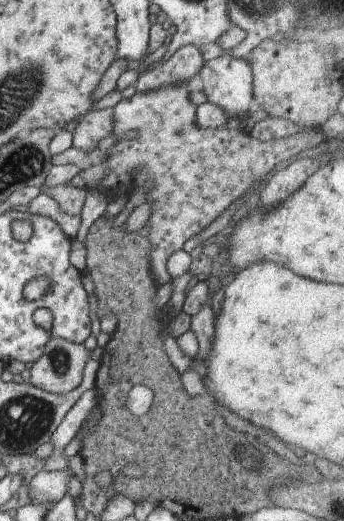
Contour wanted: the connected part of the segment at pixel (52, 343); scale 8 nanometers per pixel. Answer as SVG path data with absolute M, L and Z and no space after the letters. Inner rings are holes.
M51 337L45 345L41 356L37 357L31 365L28 365L29 384L32 387L41 389L51 394L65 394L71 392L79 383L81 383L81 374L87 359L100 361L103 348L95 347L93 350L87 350L83 344L72 343L61 337Z

